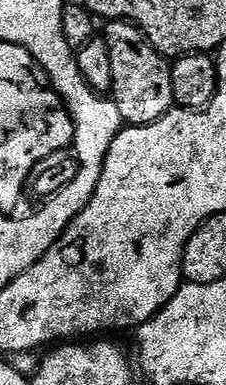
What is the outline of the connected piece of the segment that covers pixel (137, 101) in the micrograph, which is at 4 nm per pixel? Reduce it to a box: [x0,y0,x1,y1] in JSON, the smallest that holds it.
[104,19,175,127]

